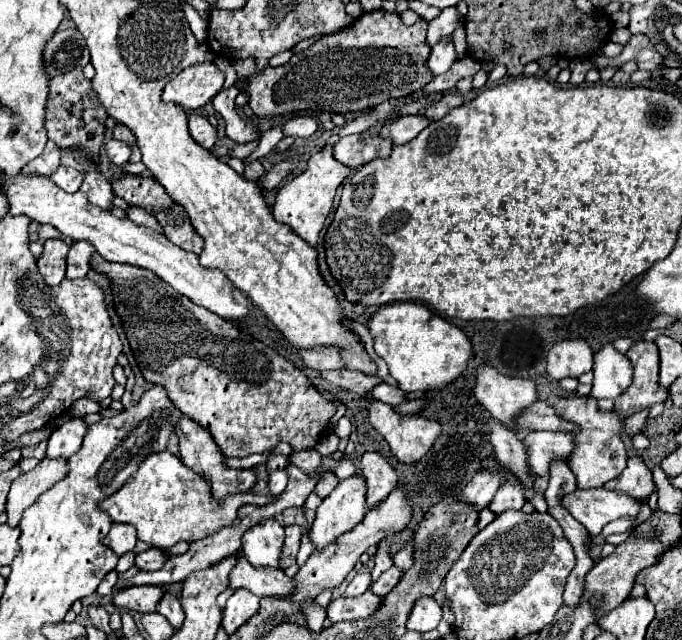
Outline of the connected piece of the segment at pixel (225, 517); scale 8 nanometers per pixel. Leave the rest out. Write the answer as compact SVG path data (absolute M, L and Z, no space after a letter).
M162 451L148 455L124 487L102 501L100 509L108 511L114 523L132 523L138 531L140 541L152 547L172 547L178 541L198 541L212 533L218 533L226 525L232 525L240 505L262 507L278 498L279 495L267 497L236 493L216 499L212 495L212 487L208 485L208 481L204 481L202 475L188 469L180 461L180 457Z

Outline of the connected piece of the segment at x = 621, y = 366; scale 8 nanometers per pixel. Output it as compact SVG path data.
M610 343L594 351L594 381L592 397L596 399L616 399L624 387L630 385L632 365L626 355L618 353Z

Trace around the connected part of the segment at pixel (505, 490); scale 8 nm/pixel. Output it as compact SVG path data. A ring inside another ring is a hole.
M514 479L514 481L508 481L508 485L500 487L498 493L494 495L494 499L490 501L488 509L492 513L502 513L502 511L508 511L508 509L514 509L514 511L520 511L522 505L526 503L524 499L524 491L522 491L522 485Z

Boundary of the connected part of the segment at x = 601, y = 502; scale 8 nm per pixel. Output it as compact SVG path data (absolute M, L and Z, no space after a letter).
M576 489L564 495L560 505L580 521L590 535L598 535L602 527L618 517L638 515L638 501L616 491L598 489Z

